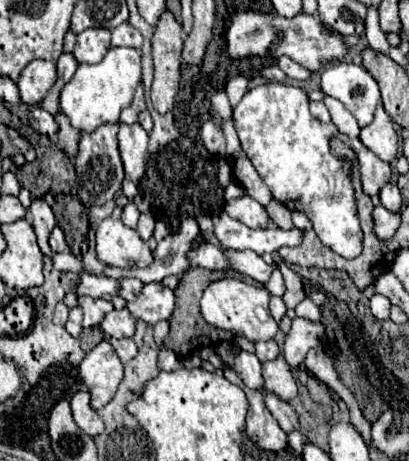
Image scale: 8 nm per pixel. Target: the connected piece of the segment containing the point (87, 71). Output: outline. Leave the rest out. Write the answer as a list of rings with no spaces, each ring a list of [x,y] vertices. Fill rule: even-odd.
[[[110,47],[106,57],[96,65],[78,65],[74,77],[60,91],[60,111],[70,119],[72,127],[82,133],[92,133],[102,123],[118,123],[120,111],[132,103],[134,91],[142,79],[142,55],[132,47]]]

